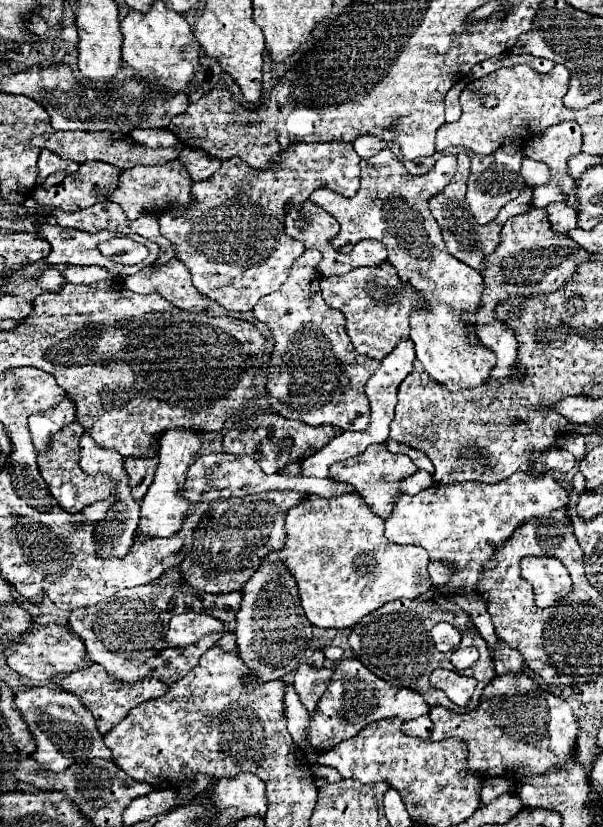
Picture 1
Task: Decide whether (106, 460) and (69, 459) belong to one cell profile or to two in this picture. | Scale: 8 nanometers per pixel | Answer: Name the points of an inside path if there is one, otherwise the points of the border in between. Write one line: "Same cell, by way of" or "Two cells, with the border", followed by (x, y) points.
Two cells, with the border (85, 432), (79, 443), (79, 465), (85, 473), (92, 476), (106, 476), (106, 478), (109, 478), (114, 483), (114, 489), (110, 494), (110, 498)

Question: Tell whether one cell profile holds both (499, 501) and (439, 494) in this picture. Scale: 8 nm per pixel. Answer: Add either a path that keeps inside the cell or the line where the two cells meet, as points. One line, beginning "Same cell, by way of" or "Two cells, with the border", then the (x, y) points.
Same cell, by way of (492, 502), (449, 507)

